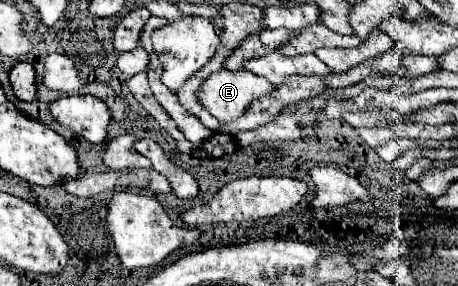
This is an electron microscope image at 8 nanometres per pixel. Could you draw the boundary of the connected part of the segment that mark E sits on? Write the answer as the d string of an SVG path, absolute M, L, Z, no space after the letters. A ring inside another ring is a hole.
M221 70L205 80L201 90L197 92L197 98L219 122L227 124L229 120L243 116L253 100L269 96L269 92L273 90L275 86L269 84L269 80L255 76L249 70Z

